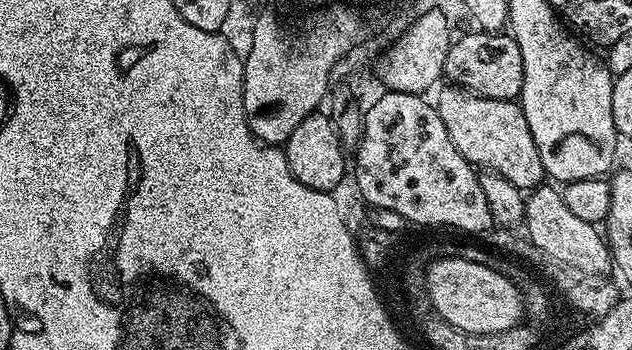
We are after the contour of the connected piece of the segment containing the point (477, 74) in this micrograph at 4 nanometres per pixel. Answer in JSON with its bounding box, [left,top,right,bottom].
[444,31,523,101]

